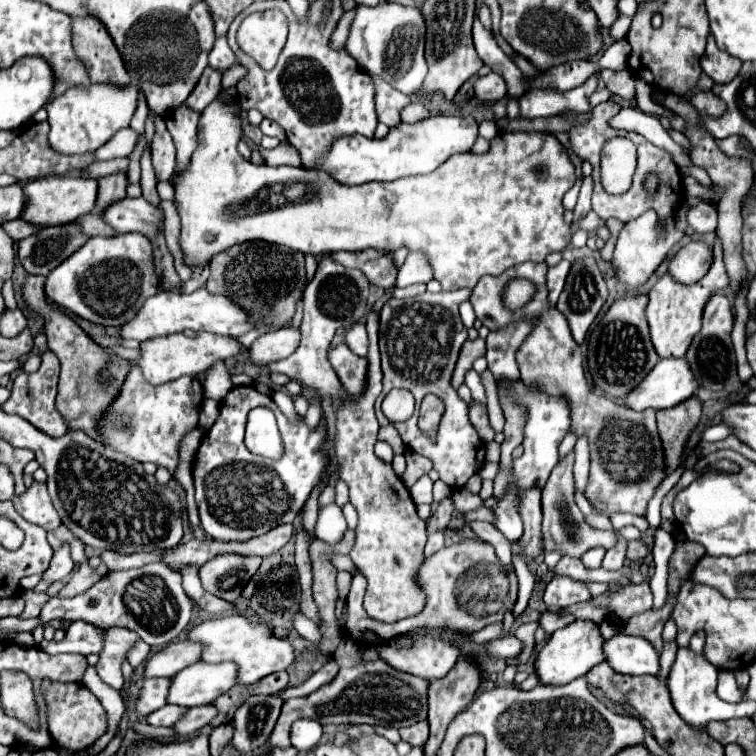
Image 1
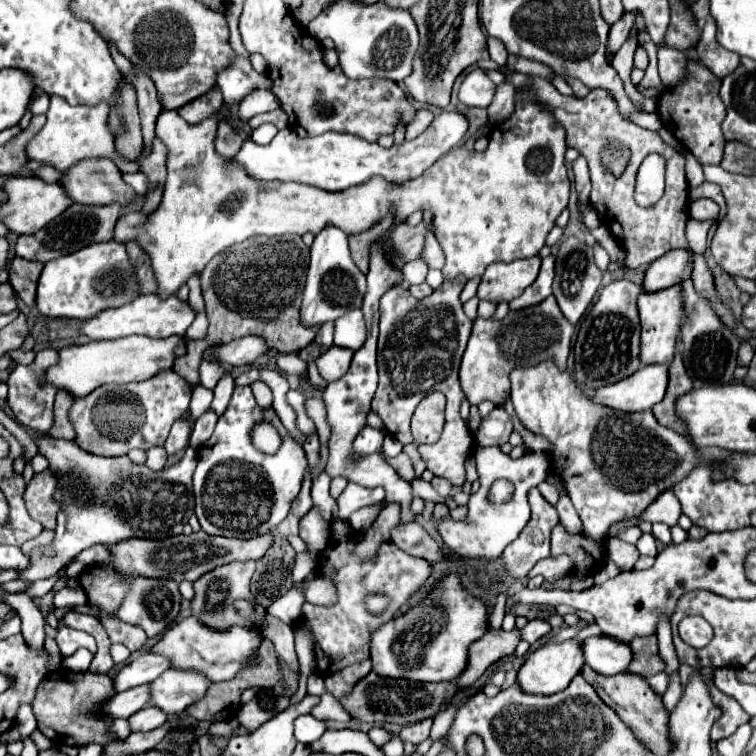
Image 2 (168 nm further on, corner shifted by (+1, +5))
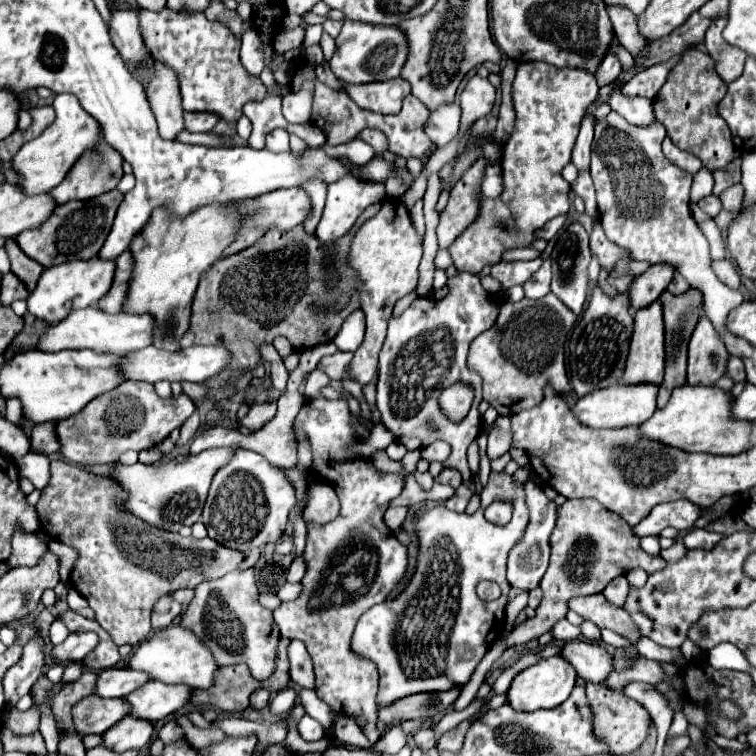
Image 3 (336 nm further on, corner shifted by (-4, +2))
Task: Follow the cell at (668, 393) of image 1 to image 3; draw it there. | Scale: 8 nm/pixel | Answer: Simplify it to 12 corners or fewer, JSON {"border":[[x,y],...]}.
{"border":[[611,386],[571,412],[589,428],[639,426],[655,412],[657,386]]}

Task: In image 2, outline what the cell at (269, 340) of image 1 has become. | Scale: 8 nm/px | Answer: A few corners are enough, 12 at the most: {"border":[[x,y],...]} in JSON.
{"border":[[248,335],[216,345],[218,361],[252,365],[270,347],[264,337]]}

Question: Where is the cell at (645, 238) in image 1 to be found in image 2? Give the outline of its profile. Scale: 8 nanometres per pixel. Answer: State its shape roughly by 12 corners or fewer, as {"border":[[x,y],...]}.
{"border":[[650,153],[638,173],[634,199],[654,207],[664,193],[664,157]]}

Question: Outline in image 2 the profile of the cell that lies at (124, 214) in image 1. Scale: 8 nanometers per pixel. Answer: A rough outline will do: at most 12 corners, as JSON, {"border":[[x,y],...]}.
{"border":[[78,161],[60,183],[82,205],[142,199],[114,161]]}

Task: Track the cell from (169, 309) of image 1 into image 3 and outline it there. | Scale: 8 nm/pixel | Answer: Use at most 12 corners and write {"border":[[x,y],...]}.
{"border":[[71,312],[37,342],[41,352],[123,356],[151,346],[151,316]]}

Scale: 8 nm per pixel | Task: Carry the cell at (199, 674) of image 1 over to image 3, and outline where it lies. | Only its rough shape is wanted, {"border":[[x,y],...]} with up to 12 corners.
{"border":[[147,682],[123,696],[129,716],[159,722],[183,704],[191,690]]}

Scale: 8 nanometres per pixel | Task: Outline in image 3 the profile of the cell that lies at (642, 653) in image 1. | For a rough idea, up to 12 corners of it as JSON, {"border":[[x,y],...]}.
{"border":[[567,642],[559,656],[585,682],[601,684],[613,656],[601,644]]}

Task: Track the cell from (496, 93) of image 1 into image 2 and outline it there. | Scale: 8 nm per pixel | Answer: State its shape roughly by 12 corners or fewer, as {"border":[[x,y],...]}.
{"border":[[486,71],[466,75],[458,99],[468,107],[488,107],[496,85]]}

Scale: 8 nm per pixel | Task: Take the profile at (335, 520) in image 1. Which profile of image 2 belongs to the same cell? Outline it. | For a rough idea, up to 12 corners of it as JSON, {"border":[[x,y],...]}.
{"border":[[328,473],[312,483],[312,501],[326,523],[338,519]]}

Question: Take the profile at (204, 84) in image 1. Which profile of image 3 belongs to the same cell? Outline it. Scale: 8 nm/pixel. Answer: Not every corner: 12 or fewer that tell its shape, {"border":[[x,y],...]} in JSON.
{"border":[[185,112],[185,130],[211,132],[215,114]]}

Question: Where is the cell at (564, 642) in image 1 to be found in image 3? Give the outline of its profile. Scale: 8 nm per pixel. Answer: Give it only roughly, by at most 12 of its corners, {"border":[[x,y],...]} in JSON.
{"border":[[557,656],[521,670],[507,702],[513,710],[555,708],[575,686]]}

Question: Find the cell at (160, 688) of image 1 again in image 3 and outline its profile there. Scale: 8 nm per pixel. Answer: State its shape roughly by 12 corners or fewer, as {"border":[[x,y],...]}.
{"border":[[87,696],[73,708],[75,732],[103,734],[127,716],[121,700]]}

